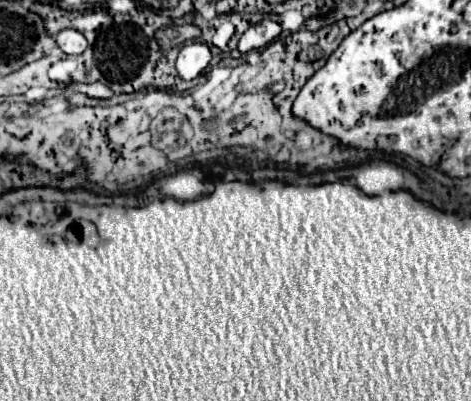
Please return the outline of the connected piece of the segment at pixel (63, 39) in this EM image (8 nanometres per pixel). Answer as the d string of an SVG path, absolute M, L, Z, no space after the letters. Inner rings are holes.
M63 29L61 33L57 33L55 41L57 41L57 45L59 45L65 53L69 53L69 55L79 55L79 53L83 53L85 47L87 47L85 35L79 33L77 29Z

